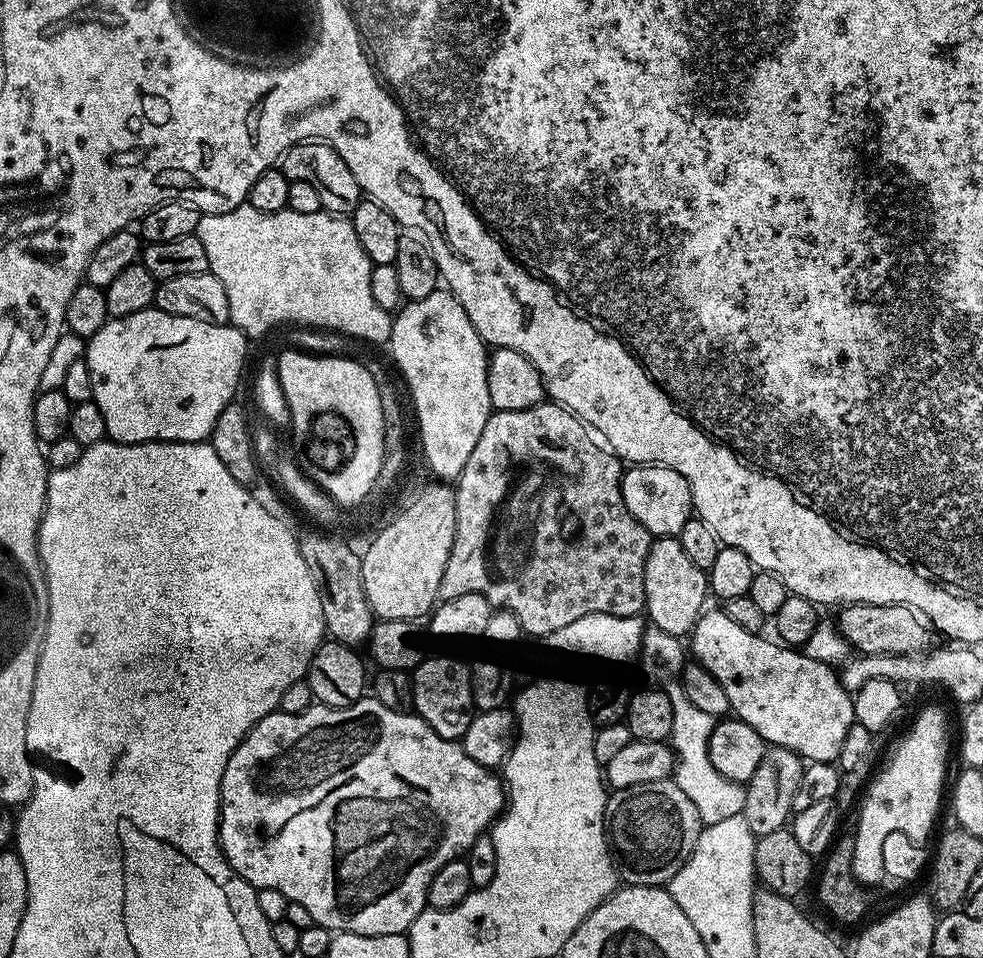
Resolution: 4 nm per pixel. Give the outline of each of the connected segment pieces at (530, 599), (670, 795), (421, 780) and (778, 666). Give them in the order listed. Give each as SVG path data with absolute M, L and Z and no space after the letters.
M545 402L526 410L493 411L492 417L486 422L486 430L482 430L482 438L478 438L478 446L474 446L474 454L470 454L462 474L454 484L456 529L450 558L442 574L439 599L445 601L450 598L462 598L462 594L482 594L492 604L493 609L515 614L521 633L528 635L529 632L530 635L541 638L547 638L553 632L562 630L562 626L570 626L570 622L578 622L578 618L586 618L590 614L640 616L644 612L646 598L646 554L654 537L646 530L646 526L642 526L642 522L634 518L634 514L630 514L630 510L626 510L626 502L620 489L621 475L620 457L605 447L590 431L589 425L572 415L567 408L562 408L555 402Z
M672 778L615 789L609 795L608 805L604 808L604 822L619 879L628 886L647 888L667 885L674 874L678 874L680 867L690 858L702 827L694 802L679 789Z
M365 698L354 702L345 708L329 708L327 706L313 706L298 714L286 714L282 711L275 711L266 718L262 718L256 725L248 731L240 740L240 745L234 750L234 754L230 754L230 762L226 762L226 770L222 774L222 786L220 787L220 849L224 851L224 856L230 862L230 866L239 874L246 882L250 882L252 887L259 890L261 888L269 888L270 890L282 890L282 894L286 894L289 902L298 906L306 906L306 910L310 910L311 916L314 917L314 924L320 924L324 928L331 928L333 933L353 932L354 934L366 934L367 936L381 936L382 934L404 934L414 922L414 918L418 918L418 914L428 907L428 891L430 890L430 882L434 882L434 874L438 874L438 870L442 870L442 866L446 866L446 862L461 859L470 850L470 846L474 846L474 842L479 836L485 835L496 823L501 812L506 807L506 788L502 783L501 777L497 775L493 769L482 766L478 762L474 762L474 758L470 758L470 754L466 754L463 743L455 740L447 740L442 738L431 728L422 717L412 712L395 712L386 706L382 706L382 702L378 702L374 698Z
M705 610L700 613L698 622L694 627L692 627L690 633L690 641L692 640L692 650L690 646L690 652L694 655L695 663L700 664L706 670L710 670L710 674L714 674L714 678L718 678L718 682L722 686L722 690L726 690L726 698L728 699L729 709L739 719L744 720L751 726L756 733L761 736L769 745L775 746L777 748L788 748L792 752L796 752L805 761L808 762L832 762L837 759L842 750L842 742L846 738L846 734L851 730L854 717L852 714L852 702L853 697L845 690L840 684L840 677L829 665L818 662L814 658L805 656L803 651L797 650L792 646L785 646L783 643L777 642L775 639L763 640L765 637L763 635L751 632L750 630L742 630L742 626L738 626L738 622L730 622L730 618L723 610L716 610L716 612L711 612L711 610Z

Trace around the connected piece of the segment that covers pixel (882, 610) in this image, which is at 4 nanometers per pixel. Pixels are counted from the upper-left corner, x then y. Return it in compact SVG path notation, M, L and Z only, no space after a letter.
M846 604L839 612L840 633L848 645L865 656L901 656L924 652L933 643L932 632L928 629L931 627L922 619L921 613L917 609L907 608L905 604Z

